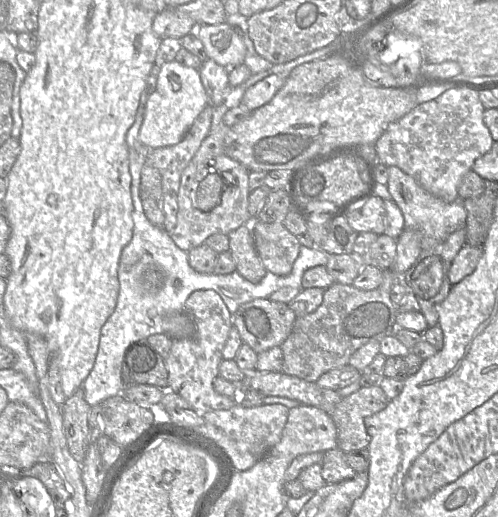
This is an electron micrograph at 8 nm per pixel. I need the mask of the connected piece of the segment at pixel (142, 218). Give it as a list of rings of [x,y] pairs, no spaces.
[[[156,65],[152,67],[140,96],[135,121],[126,133],[133,202],[133,235],[130,242],[123,248],[119,259],[119,292],[116,307],[101,328],[93,368],[81,386],[84,398],[90,406],[101,404],[107,398],[123,392],[122,362],[126,349],[152,334],[163,333],[163,320],[166,314],[172,311],[184,311],[185,301],[193,291],[211,289],[217,292],[231,313],[232,322],[232,314],[243,303],[257,298],[269,298],[274,291],[282,287],[302,289],[303,273],[309,268],[326,265],[329,256],[318,246],[309,248],[301,245],[288,275],[279,276],[267,271],[258,283],[246,280],[237,270],[229,274],[203,274],[190,266],[188,253],[174,243],[164,228],[153,225],[147,219],[140,198],[141,168],[146,162],[150,148],[140,142],[139,130],[147,99],[155,89],[159,71],[160,67]]]

